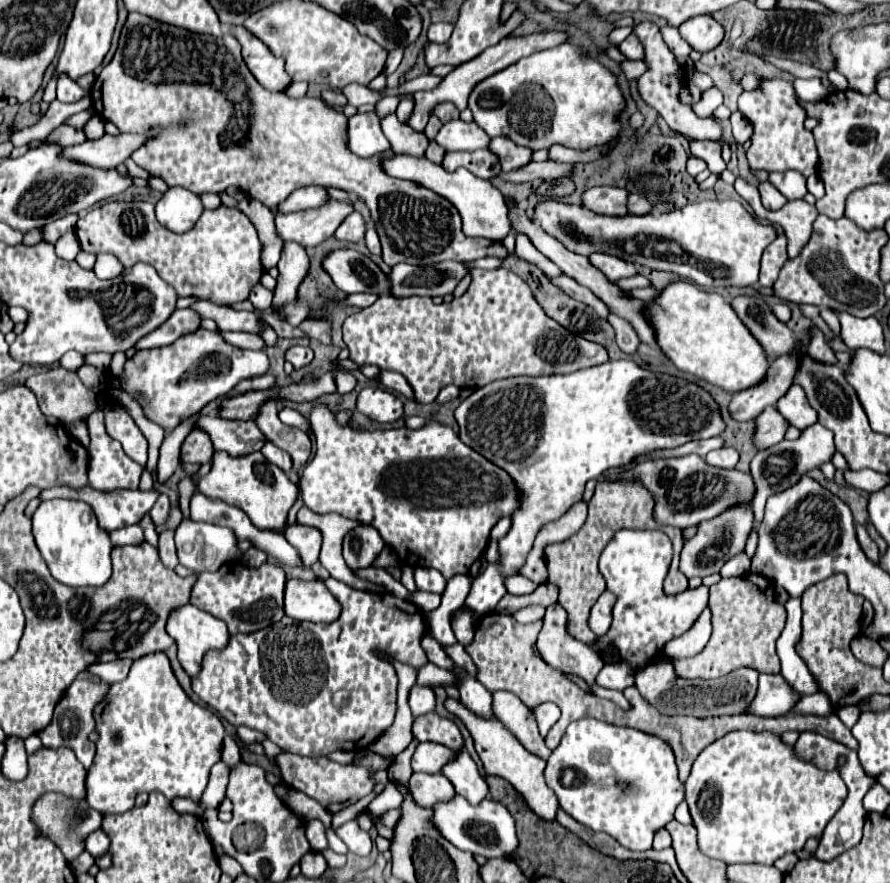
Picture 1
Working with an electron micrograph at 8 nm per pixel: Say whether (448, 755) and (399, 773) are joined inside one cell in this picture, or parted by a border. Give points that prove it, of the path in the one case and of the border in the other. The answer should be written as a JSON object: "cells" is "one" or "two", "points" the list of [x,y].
{"cells":"two","points":[[413,772],[411,767],[411,759],[414,755],[414,752],[416,751],[416,748],[421,743]]}

